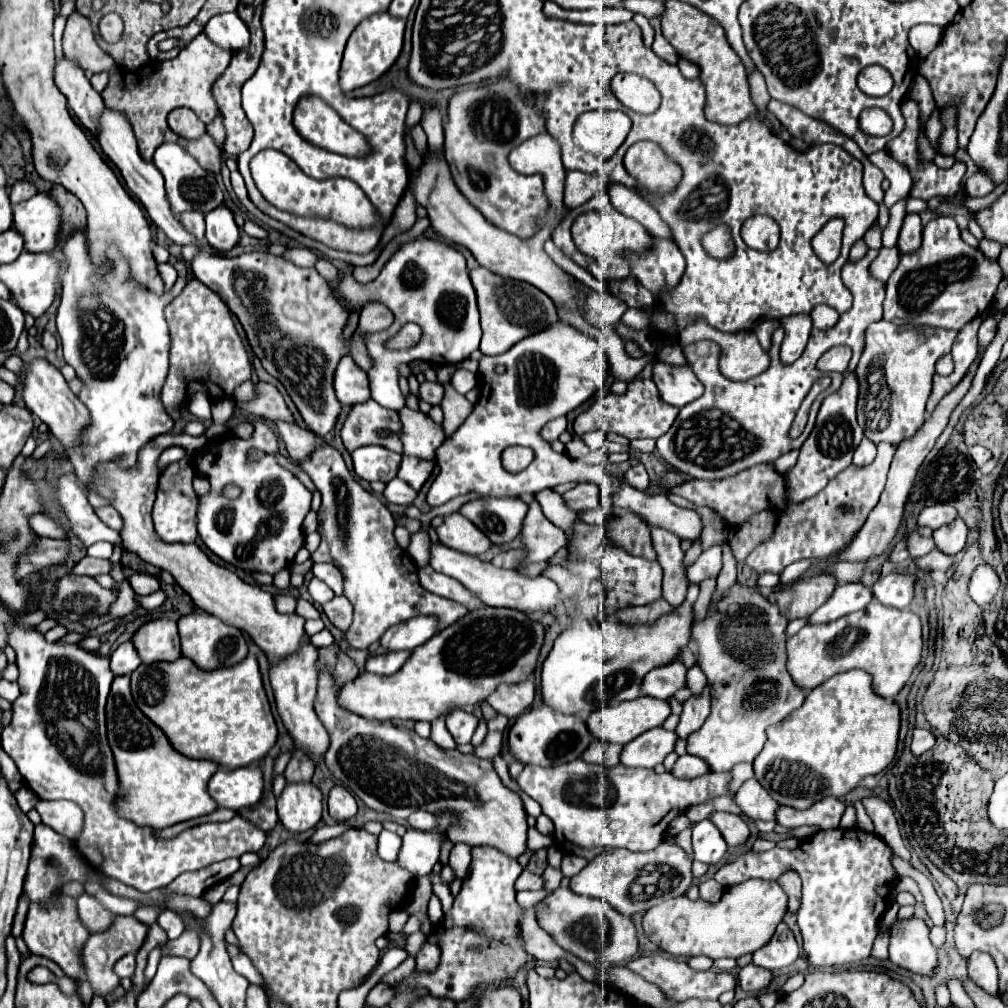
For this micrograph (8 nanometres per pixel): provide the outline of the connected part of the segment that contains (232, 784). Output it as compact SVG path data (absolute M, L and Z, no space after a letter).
M258 766L238 770L216 770L208 782L208 794L216 800L218 808L230 808L234 812L252 808L262 796L264 780Z

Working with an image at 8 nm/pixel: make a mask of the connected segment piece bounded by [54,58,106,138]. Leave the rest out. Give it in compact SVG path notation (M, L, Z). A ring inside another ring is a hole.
M60 58L54 66L56 88L66 96L68 108L76 114L84 128L92 132L94 138L100 134L100 116L104 112L102 96L92 88L90 80L84 76L84 70L76 60Z

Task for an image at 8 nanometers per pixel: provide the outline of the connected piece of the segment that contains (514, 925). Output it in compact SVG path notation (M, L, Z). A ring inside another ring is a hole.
M490 846L472 848L472 864L468 876L462 882L460 894L454 898L452 912L434 928L440 936L442 960L436 972L420 974L414 972L402 984L396 986L396 992L406 986L428 988L436 998L466 1000L472 996L474 986L490 984L494 980L506 980L516 974L516 970L532 964L532 956L522 950L522 936L518 930L518 920L522 910L516 904L514 882L520 876L522 866L518 860L504 856L500 850ZM468 946L480 946L480 952L470 950Z

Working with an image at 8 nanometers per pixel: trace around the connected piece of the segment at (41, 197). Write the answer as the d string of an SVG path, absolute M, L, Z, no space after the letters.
M36 194L12 206L12 226L24 236L24 250L32 254L50 252L60 230L60 208L46 194Z

